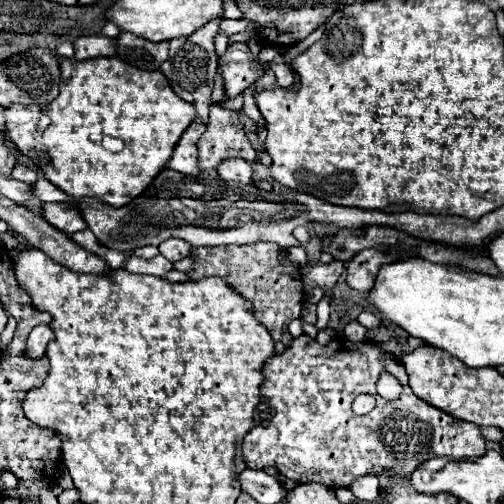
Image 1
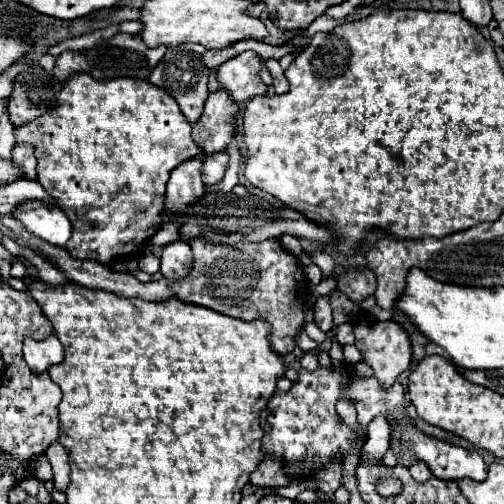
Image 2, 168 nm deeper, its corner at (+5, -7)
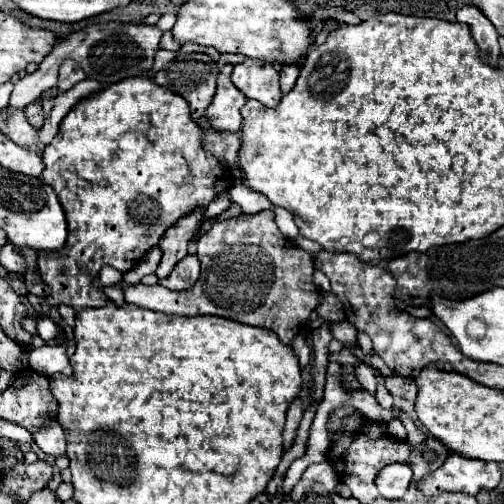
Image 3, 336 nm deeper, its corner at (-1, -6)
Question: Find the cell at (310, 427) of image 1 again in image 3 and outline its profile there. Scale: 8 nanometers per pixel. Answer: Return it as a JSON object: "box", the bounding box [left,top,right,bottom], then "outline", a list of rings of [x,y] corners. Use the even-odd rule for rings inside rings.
{"box":[420,454,500,496],"outline":[[[450,454],[436,472],[420,480],[420,490],[428,496],[440,492],[466,492],[478,494],[482,490],[494,490],[500,484],[500,468],[494,462],[476,458],[464,458]]]}

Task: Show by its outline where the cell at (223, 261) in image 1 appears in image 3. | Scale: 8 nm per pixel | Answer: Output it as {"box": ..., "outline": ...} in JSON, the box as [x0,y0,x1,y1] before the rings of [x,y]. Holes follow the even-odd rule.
{"box":[120,210,320,346],"outline":[[[270,210],[216,222],[200,238],[196,254],[202,262],[202,272],[192,288],[174,292],[162,284],[120,284],[126,302],[164,314],[210,314],[250,326],[270,328],[288,346],[308,322],[310,312],[318,306],[320,292],[312,282],[312,256],[282,236]]]}

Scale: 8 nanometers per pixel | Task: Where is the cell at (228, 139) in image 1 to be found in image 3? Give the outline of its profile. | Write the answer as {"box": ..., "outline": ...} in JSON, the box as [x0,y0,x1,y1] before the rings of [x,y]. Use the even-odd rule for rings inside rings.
{"box":[204,64,246,134],"outline":[[[226,64],[218,74],[218,88],[214,100],[204,112],[204,118],[214,132],[232,132],[240,134],[242,130],[242,114],[240,108],[246,102],[246,96],[232,84],[230,80],[232,64]]]}

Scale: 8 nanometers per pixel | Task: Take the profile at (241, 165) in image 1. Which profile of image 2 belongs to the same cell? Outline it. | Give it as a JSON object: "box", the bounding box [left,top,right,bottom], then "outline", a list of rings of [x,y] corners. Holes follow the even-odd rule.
{"box":[202,153,228,185],"outline":[[[214,153],[214,155],[206,155],[204,159],[204,167],[202,167],[202,179],[206,185],[214,185],[218,183],[224,173],[228,169],[228,153]]]}

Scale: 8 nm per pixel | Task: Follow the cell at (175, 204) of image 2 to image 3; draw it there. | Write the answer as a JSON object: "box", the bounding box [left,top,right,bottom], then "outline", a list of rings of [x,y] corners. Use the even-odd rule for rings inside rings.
{"box":[156,208,204,278],"outline":[[[196,208],[188,214],[184,214],[174,226],[170,226],[164,236],[160,238],[160,248],[162,248],[162,260],[156,270],[158,278],[166,278],[174,264],[180,262],[188,254],[188,242],[194,236],[194,230],[200,226],[204,220],[204,208]]]}

